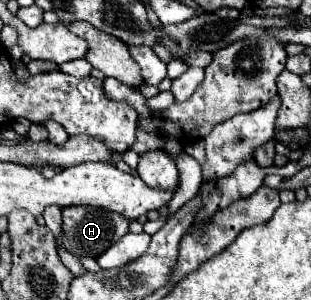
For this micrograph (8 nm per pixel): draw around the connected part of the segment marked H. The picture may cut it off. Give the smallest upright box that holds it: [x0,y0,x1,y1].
[63,206,131,256]

